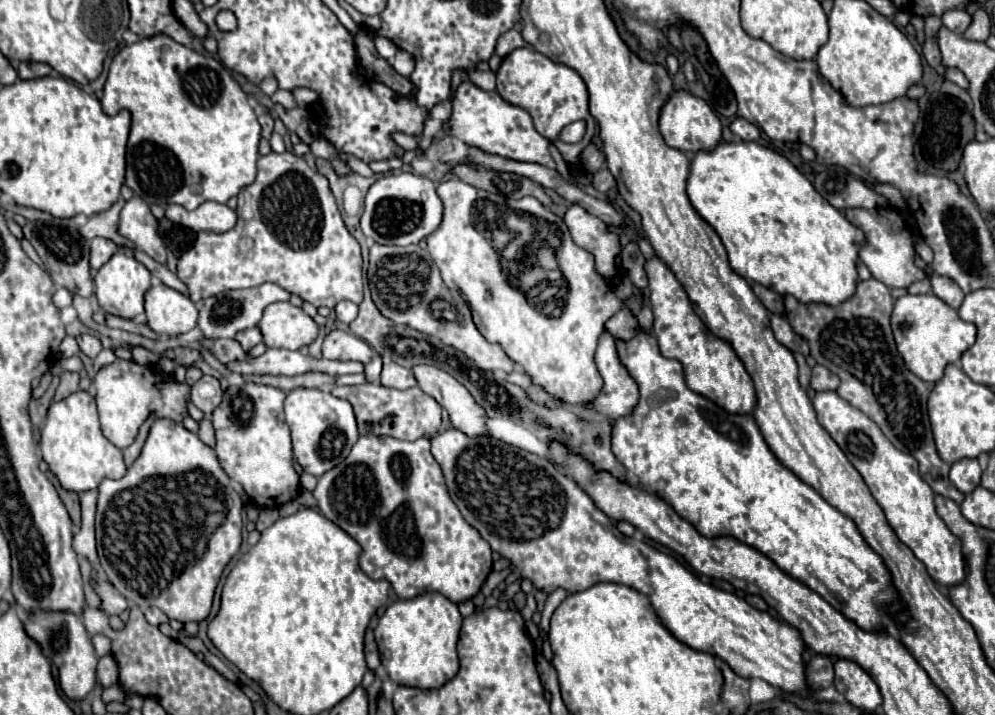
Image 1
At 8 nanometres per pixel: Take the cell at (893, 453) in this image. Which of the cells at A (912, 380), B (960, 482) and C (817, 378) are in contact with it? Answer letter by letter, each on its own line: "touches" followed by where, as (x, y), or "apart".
A: touches (887, 438)
B: apart
C: touches (824, 390)

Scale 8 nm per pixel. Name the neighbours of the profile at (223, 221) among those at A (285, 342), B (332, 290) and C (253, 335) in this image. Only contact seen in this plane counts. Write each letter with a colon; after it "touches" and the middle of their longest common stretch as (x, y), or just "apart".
A: apart
B: touches (225, 230)
C: apart

